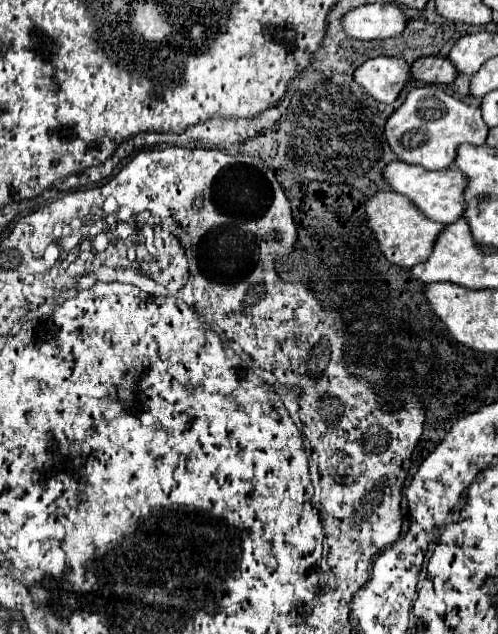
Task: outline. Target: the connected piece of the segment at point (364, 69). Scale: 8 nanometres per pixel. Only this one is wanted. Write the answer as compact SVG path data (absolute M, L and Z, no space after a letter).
M369 58L355 70L353 78L365 94L391 104L409 82L409 64L403 58Z

